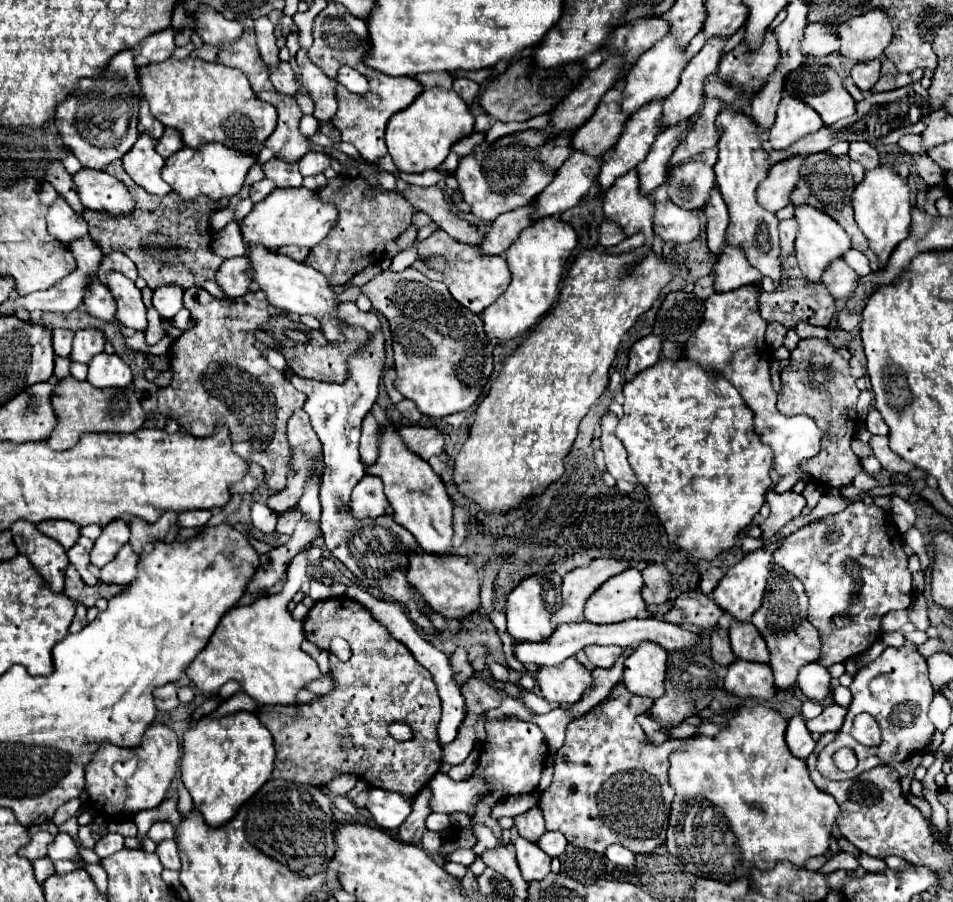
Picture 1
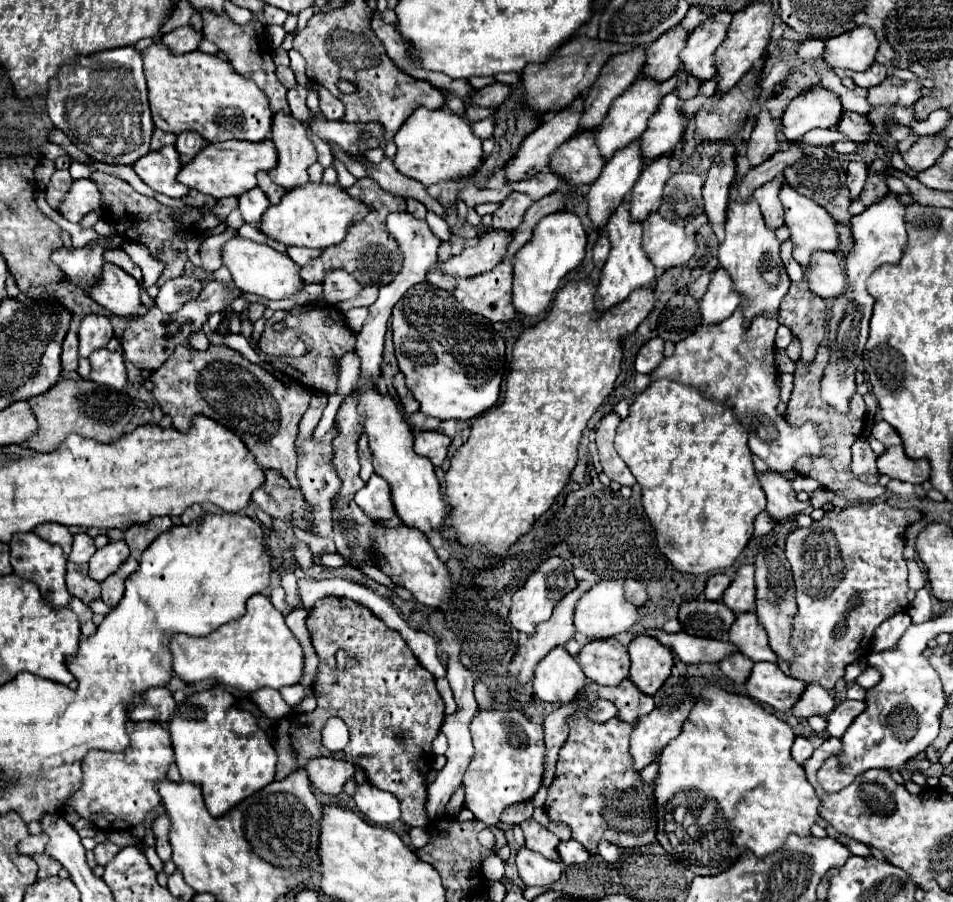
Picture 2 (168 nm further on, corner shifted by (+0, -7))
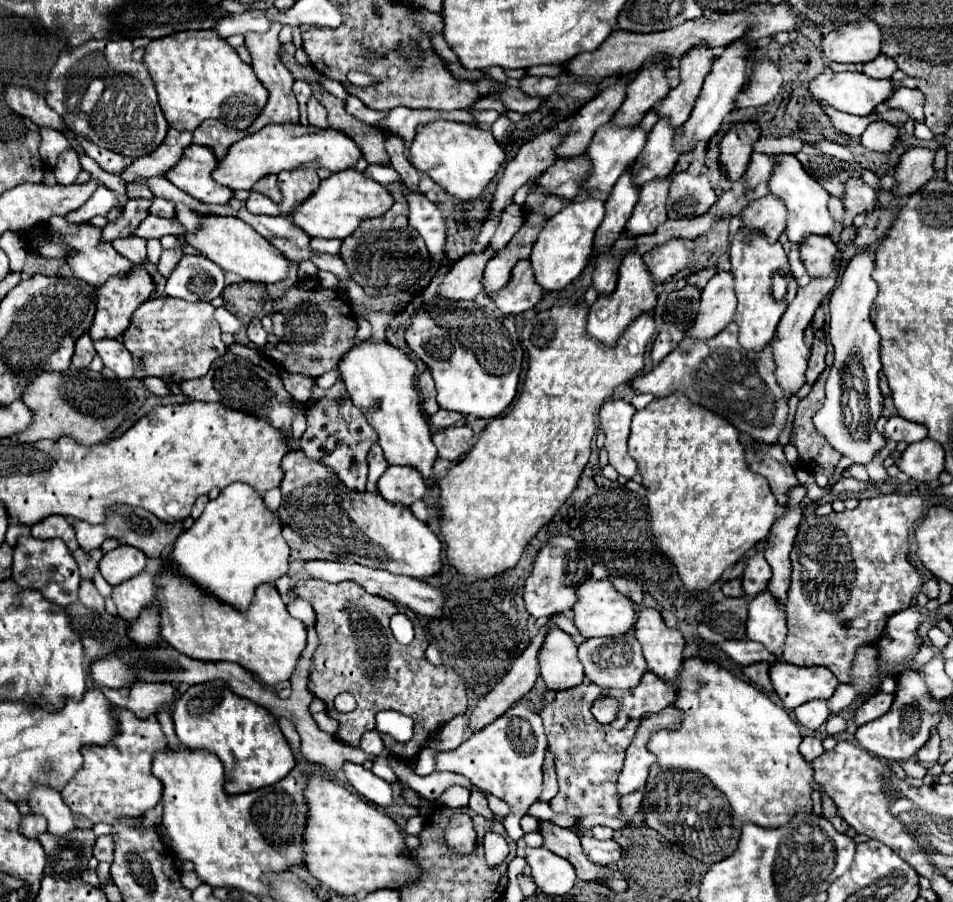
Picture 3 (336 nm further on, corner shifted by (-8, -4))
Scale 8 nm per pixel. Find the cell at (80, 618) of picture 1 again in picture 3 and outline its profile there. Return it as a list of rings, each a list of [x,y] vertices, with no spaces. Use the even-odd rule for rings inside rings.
[[[82,581],[80,583],[80,603],[84,603],[88,609],[94,609],[98,613],[104,611],[104,599],[96,591],[92,581]]]

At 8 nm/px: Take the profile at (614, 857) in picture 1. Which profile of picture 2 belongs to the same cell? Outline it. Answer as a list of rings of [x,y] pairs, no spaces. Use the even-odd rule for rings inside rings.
[[[602,840],[602,842],[598,844],[598,854],[600,854],[606,862],[616,862],[616,860],[618,860],[620,850],[618,850],[618,846],[614,846],[614,844],[610,844],[610,842]]]

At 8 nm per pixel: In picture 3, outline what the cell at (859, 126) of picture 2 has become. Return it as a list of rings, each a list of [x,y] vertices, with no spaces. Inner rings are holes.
[[[874,121],[866,127],[866,131],[862,133],[860,137],[860,143],[866,147],[866,149],[872,149],[872,151],[890,151],[890,147],[896,143],[896,137],[898,137],[898,129],[892,127],[890,123],[886,121]]]

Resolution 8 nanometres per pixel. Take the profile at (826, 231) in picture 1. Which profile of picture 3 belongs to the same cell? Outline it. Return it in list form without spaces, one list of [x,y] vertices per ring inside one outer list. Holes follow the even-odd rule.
[[[782,155],[780,161],[774,165],[774,173],[770,179],[770,193],[784,201],[788,209],[788,221],[786,221],[786,235],[790,243],[800,245],[810,233],[828,237],[834,229],[834,219],[828,213],[828,199],[830,195],[804,171],[800,161],[794,155]]]

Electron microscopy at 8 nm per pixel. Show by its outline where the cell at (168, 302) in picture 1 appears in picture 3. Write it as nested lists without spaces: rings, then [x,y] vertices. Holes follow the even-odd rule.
[[[184,255],[166,283],[166,295],[184,301],[212,301],[222,295],[224,273],[210,259]]]

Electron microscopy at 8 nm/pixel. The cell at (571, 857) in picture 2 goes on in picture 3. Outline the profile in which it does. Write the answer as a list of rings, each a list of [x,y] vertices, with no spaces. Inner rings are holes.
[[[582,835],[582,849],[586,853],[586,857],[590,857],[590,861],[594,861],[596,865],[612,865],[620,859],[622,851],[620,845],[612,839],[612,841],[600,841],[592,835]]]

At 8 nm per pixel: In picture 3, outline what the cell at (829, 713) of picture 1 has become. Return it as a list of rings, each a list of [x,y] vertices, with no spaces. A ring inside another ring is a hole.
[[[874,693],[870,697],[866,697],[860,705],[854,707],[854,715],[852,715],[852,723],[856,727],[872,721],[874,717],[880,717],[882,713],[886,713],[892,705],[892,699],[894,695],[888,695],[888,693]]]

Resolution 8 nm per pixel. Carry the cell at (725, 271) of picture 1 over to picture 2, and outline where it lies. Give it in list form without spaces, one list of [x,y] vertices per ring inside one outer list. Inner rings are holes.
[[[718,268],[714,272],[706,294],[698,300],[698,306],[704,324],[718,324],[738,308],[738,296],[734,296],[730,278],[726,276],[724,268]]]

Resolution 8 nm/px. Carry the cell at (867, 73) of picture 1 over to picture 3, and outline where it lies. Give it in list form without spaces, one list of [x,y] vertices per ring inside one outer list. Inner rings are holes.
[[[878,55],[874,61],[862,65],[862,73],[866,73],[872,79],[890,79],[896,69],[898,67],[896,67],[894,59],[886,57],[886,55]]]

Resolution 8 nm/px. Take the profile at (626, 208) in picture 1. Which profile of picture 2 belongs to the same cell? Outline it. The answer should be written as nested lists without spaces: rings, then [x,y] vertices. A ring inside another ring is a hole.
[[[624,202],[608,220],[606,232],[610,236],[612,242],[612,250],[608,254],[606,266],[602,268],[602,278],[594,296],[594,316],[602,316],[606,310],[614,308],[616,304],[624,302],[630,292],[644,288],[644,286],[652,286],[656,280],[656,268],[650,264],[650,260],[646,260],[646,254],[642,252],[642,224],[630,220],[630,212],[628,212],[628,202]]]

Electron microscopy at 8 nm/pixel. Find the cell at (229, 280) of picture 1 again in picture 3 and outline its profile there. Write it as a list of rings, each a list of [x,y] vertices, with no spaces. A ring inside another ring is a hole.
[[[156,297],[144,301],[132,315],[130,327],[124,333],[124,347],[134,359],[134,377],[160,377],[166,383],[204,377],[210,363],[226,353],[220,339],[220,325],[214,319],[212,303],[190,303],[182,299]]]

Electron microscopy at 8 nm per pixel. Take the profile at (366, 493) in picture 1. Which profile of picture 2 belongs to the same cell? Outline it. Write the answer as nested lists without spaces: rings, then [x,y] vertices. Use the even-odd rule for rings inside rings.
[[[374,474],[366,482],[366,486],[356,494],[354,500],[364,510],[364,514],[370,516],[372,520],[384,520],[386,522],[396,514],[392,494],[390,494],[390,486],[378,474]]]

